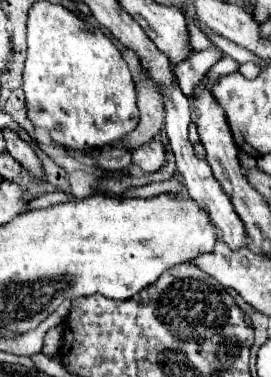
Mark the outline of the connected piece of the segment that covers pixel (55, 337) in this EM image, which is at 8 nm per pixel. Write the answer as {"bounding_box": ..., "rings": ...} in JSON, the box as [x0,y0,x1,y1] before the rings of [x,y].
{"bounding_box":[42,326,62,358],"rings":[[[60,326],[50,328],[48,334],[46,334],[46,338],[44,338],[44,348],[42,348],[42,352],[44,352],[48,358],[54,356],[54,354],[58,352],[58,348],[60,348],[60,342],[62,342],[62,328],[60,328]]]}

